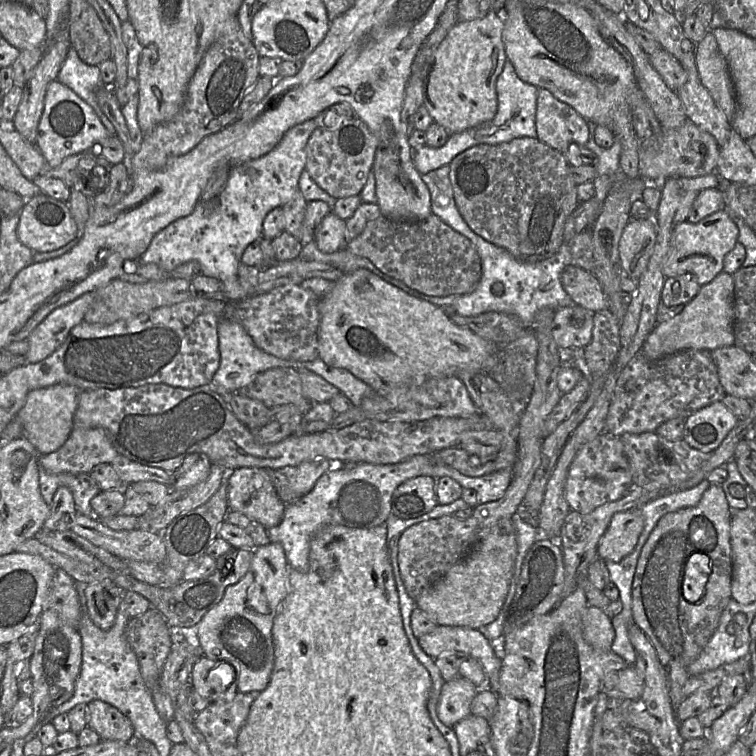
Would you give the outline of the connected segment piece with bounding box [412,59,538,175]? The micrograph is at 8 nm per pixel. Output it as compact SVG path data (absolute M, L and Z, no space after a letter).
M508 59L496 80L496 93L498 108L492 120L465 131L450 134L447 142L441 147L433 148L424 145L420 148L413 149L413 163L421 175L439 167L449 165L458 154L476 145L496 145L521 137L536 138L535 116L538 88L522 81Z

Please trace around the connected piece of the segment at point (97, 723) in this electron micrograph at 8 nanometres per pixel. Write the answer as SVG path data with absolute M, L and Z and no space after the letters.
M93 700L86 706L89 713L88 726L101 740L133 742L133 725L117 708L101 700Z

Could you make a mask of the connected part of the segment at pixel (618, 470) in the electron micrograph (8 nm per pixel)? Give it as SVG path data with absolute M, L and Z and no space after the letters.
M601 433L575 454L567 470L564 493L570 510L588 514L605 503L619 500L632 485L629 462L620 438Z

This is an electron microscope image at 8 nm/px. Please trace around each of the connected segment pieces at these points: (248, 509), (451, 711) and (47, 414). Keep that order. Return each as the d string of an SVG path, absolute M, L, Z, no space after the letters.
M238 468L227 473L228 510L259 522L265 529L277 526L286 505L278 498L265 468Z
M457 677L445 681L437 704L437 713L441 721L448 726L453 726L471 713L471 703L477 693L473 683L464 677Z
M56 384L32 390L16 418L23 426L22 438L30 442L39 455L46 455L61 448L74 428L74 414L78 405L80 390L67 384Z

